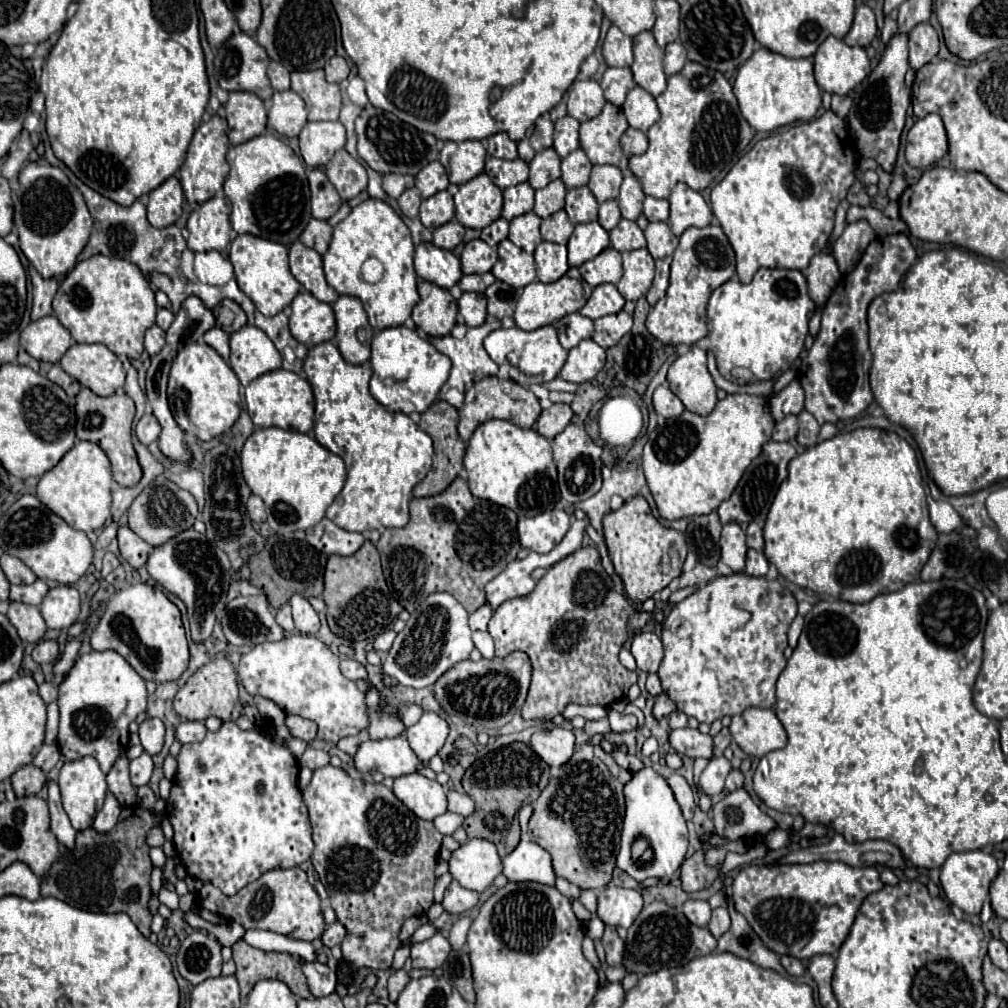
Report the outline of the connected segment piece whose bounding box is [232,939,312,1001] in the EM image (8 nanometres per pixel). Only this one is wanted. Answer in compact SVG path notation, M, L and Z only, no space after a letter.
M242 939L232 945L232 953L242 1001L248 997L252 987L262 979L284 981L296 997L312 999L306 977L300 971L300 963L290 953L266 953L262 949L250 947Z

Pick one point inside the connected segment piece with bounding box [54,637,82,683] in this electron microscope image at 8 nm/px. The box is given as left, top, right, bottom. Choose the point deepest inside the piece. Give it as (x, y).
(68, 657)

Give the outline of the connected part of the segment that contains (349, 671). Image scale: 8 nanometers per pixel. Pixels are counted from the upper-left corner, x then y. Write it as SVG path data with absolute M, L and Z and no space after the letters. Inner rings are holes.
M342 659L342 661L340 661L340 671L342 671L348 679L352 679L352 681L356 681L358 677L366 679L366 669L364 669L364 665L360 665L360 663L354 661L354 659Z

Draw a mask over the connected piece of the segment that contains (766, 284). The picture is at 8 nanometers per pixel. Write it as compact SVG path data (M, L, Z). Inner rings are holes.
M760 269L750 283L740 283L738 279L730 279L720 285L711 294L706 316L708 317L708 339L710 349L716 355L716 365L722 377L736 381L732 377L734 367L746 367L754 373L754 379L772 379L786 371L790 363L802 353L804 337L808 335L808 321L814 315L814 301L808 297L806 279L800 271L786 269Z

